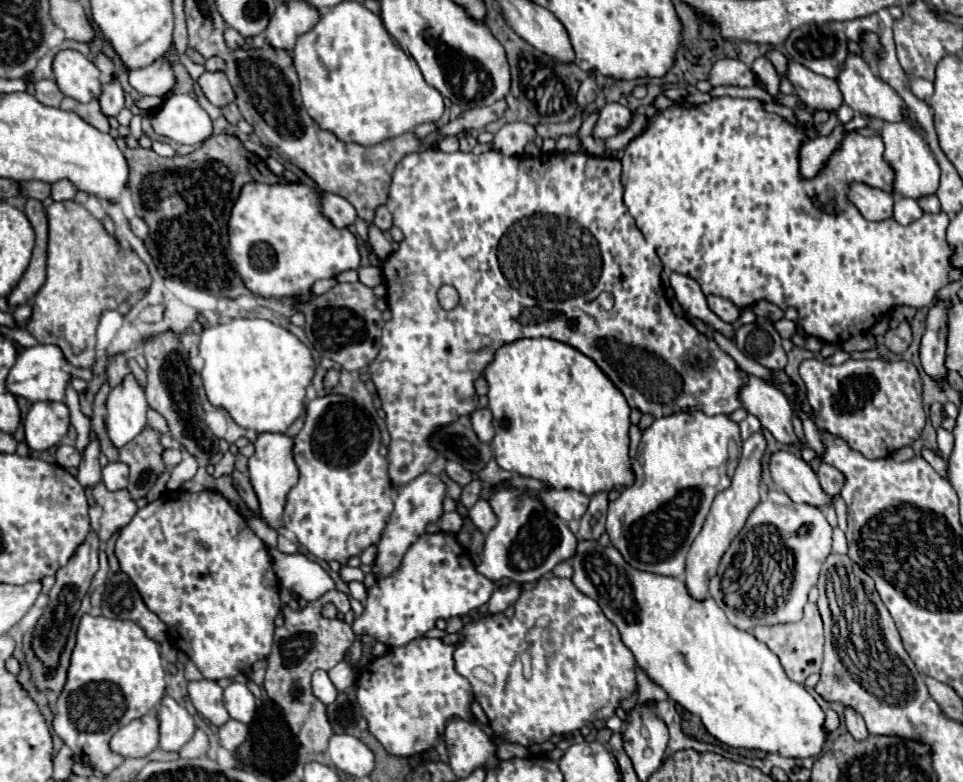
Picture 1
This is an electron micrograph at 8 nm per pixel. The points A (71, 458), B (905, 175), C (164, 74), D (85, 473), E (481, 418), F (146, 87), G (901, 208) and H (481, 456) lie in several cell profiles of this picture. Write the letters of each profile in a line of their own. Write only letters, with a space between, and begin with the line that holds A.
A
B
C F
D
E
G
H

